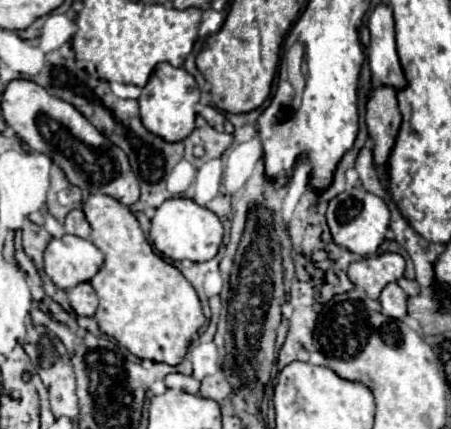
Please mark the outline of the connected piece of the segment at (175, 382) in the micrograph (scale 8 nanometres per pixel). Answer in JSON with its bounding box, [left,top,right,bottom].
[164,372,200,394]

